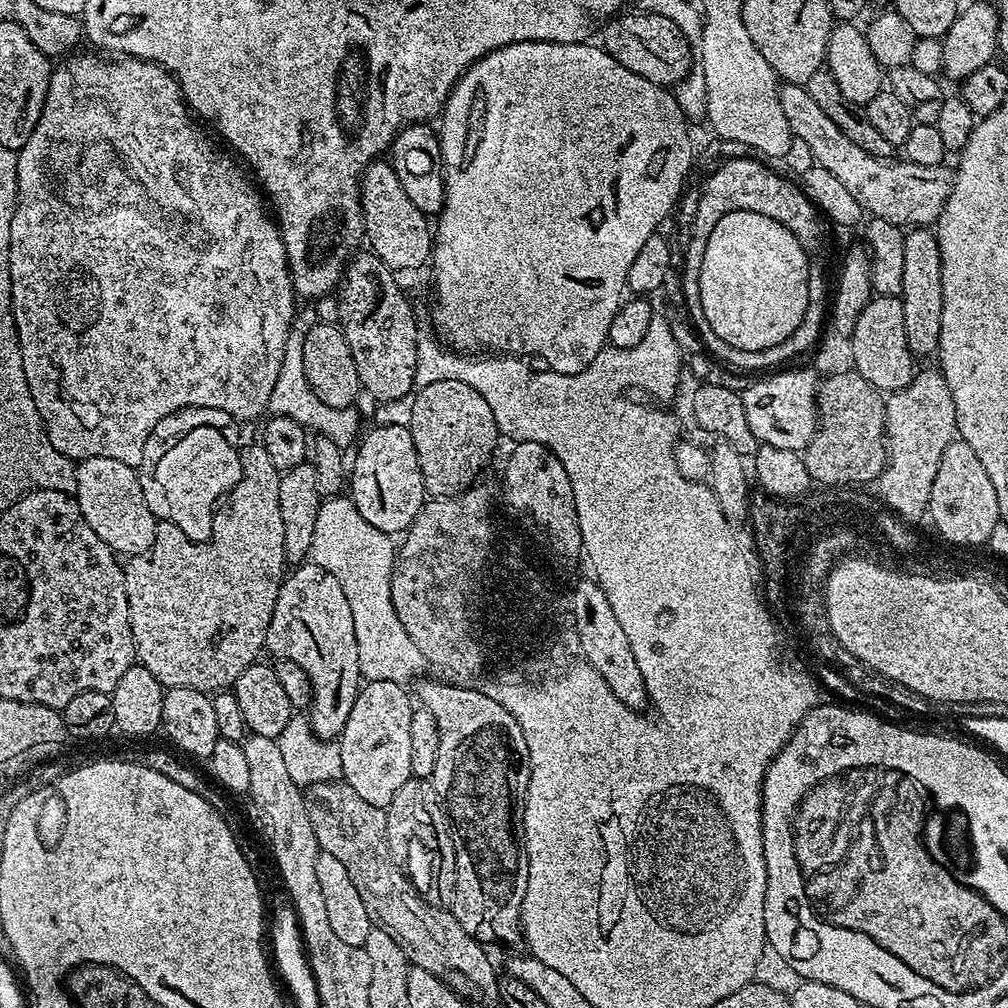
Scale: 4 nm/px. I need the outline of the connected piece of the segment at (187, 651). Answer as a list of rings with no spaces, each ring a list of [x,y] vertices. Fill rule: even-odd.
[[[259,442],[246,444],[240,448],[240,481],[232,487],[226,499],[217,507],[216,517],[212,523],[212,537],[205,544],[195,544],[193,540],[186,538],[186,534],[182,534],[182,530],[178,530],[178,526],[174,526],[174,522],[161,520],[154,530],[154,542],[150,548],[136,556],[127,557],[126,563],[123,565],[126,598],[130,610],[130,626],[136,647],[136,660],[142,666],[146,666],[146,670],[150,670],[150,674],[154,674],[154,678],[158,678],[158,682],[163,684],[165,689],[185,688],[209,694],[231,689],[236,683],[238,674],[242,674],[242,670],[257,663],[261,659],[260,652],[265,651],[266,630],[270,626],[270,618],[274,614],[274,602],[278,602],[278,590],[284,583],[286,575],[284,558],[286,530],[282,530],[282,514],[278,510],[278,486],[282,474],[274,466],[274,461],[266,455],[263,444]]]

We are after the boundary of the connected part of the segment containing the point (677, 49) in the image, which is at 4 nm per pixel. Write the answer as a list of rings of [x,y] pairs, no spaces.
[[[621,11],[599,29],[598,40],[606,54],[614,62],[622,62],[626,70],[634,70],[634,74],[661,86],[676,86],[686,79],[694,65],[694,48],[682,30],[661,14],[628,11]]]

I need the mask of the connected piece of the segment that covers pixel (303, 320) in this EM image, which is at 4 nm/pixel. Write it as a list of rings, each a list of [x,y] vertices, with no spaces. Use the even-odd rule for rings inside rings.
[[[299,305],[293,312],[290,330],[287,331],[286,346],[283,350],[282,367],[278,370],[277,381],[271,390],[268,412],[271,415],[294,418],[295,421],[307,427],[320,428],[321,435],[324,435],[341,449],[353,447],[359,439],[362,427],[360,428],[360,414],[355,405],[350,407],[330,407],[316,394],[306,379],[306,370],[303,365],[303,343],[306,342],[306,335],[320,322],[317,310],[312,306]]]

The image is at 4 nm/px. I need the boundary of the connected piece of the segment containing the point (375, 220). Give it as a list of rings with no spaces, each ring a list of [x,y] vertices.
[[[377,158],[365,166],[360,182],[360,209],[364,211],[367,247],[387,268],[420,268],[429,263],[434,239],[429,217],[410,202],[387,159]]]

